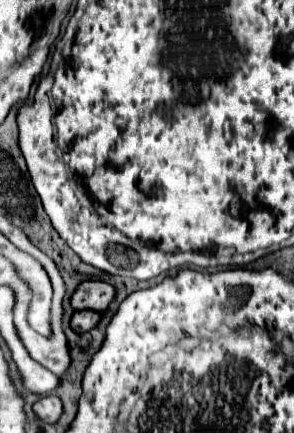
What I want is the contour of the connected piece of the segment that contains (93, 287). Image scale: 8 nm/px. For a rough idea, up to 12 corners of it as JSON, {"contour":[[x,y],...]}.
{"contour":[[84,281],[70,297],[72,309],[104,311],[114,287]]}

